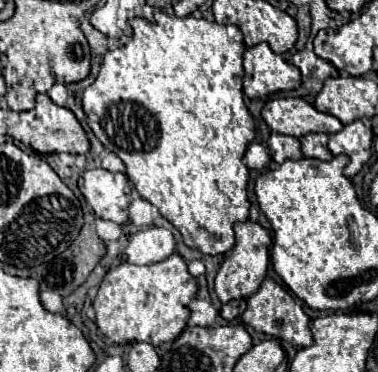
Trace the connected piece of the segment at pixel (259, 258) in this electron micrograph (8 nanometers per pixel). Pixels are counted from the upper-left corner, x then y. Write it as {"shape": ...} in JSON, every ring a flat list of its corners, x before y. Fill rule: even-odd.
{"shape":[[244,221,234,225,234,233,236,233,236,245,220,265,216,275,216,285,214,285,214,291,222,303,228,303,232,299,246,299,254,295,268,271,268,261,270,261,272,237,268,229,264,229,254,221]]}

